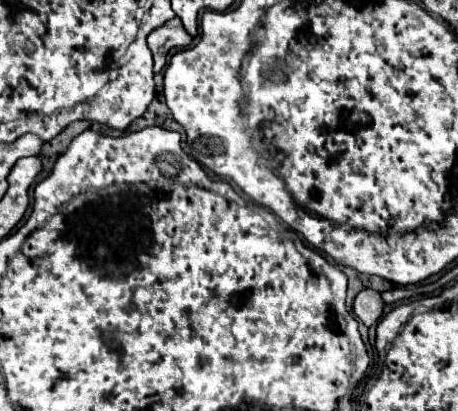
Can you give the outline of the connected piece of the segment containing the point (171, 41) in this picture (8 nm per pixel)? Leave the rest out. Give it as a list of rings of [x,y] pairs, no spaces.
[[[173,17],[165,25],[151,31],[147,37],[147,43],[155,59],[155,73],[159,73],[167,63],[167,53],[173,47],[187,47],[191,43],[191,35],[185,31],[181,19]]]

